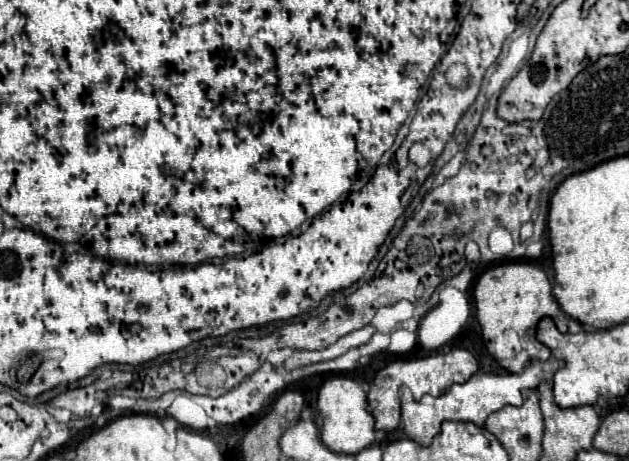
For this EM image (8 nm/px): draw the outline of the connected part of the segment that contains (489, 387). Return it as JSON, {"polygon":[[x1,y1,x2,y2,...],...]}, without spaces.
{"polygon":[[550,357,548,361,530,361,522,373,508,373,508,375,492,375,492,373,478,375,476,373,466,383,452,385,444,395,433,397,426,394,421,401,414,401,408,387,402,387,400,389,400,428,404,429,404,433,410,439,414,439,416,443,428,445,428,443,432,443,432,437,440,431,442,421,470,421,470,423,476,423,478,427,482,427,486,423,486,419,492,413,500,411,502,407,520,405,522,389,536,389,540,385,540,381,552,381,554,373,562,367,564,367,564,363,560,359]]}

